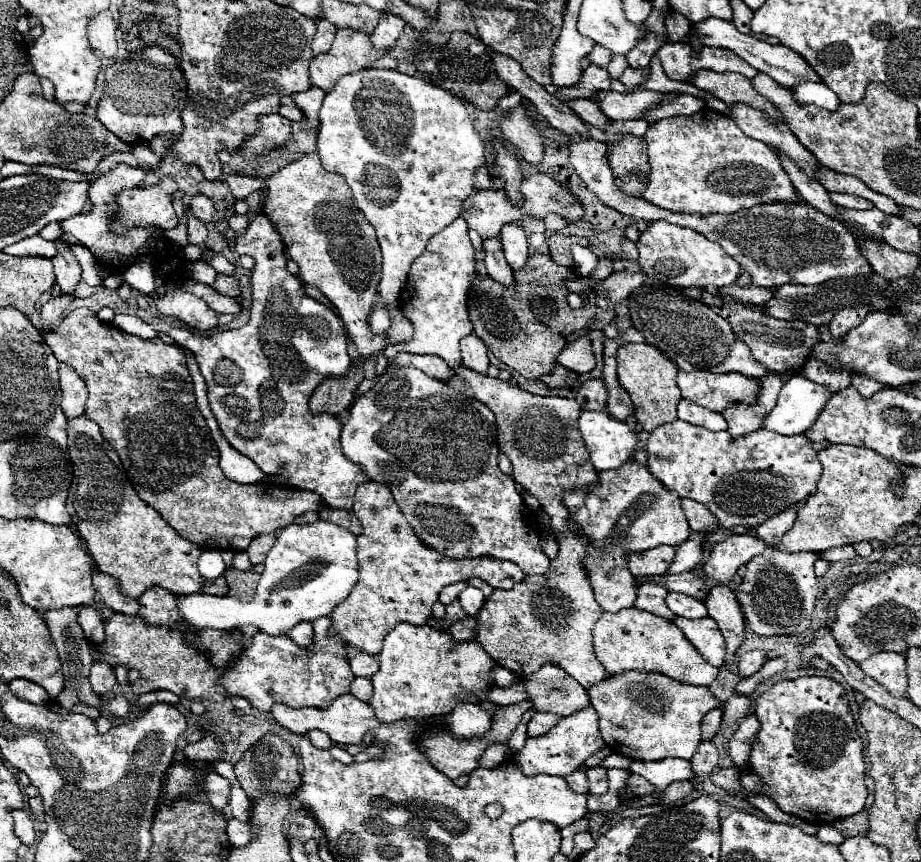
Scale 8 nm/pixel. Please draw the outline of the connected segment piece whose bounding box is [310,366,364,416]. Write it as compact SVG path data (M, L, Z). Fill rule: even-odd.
M352 366L346 378L328 378L324 380L310 398L310 412L312 414L332 414L338 416L340 412L348 410L354 396L356 386L362 382L364 372L358 366Z

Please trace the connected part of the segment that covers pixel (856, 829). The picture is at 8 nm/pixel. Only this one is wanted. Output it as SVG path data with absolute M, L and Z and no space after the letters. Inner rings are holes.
M864 808L858 814L852 814L852 816L846 816L842 820L836 820L832 826L840 834L844 834L846 838L850 838L850 836L868 836L868 810Z

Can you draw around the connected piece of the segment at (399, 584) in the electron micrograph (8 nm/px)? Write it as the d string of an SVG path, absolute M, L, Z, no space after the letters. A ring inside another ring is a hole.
M364 482L358 486L358 490L354 494L354 510L352 512L356 514L356 518L362 524L362 534L358 536L358 548L356 548L356 552L358 552L358 582L356 582L354 590L348 594L348 598L342 600L332 610L330 632L360 652L366 652L372 656L380 654L384 636L400 622L408 622L412 626L424 626L428 622L428 618L432 616L432 604L438 600L440 590L448 584L478 576L478 578L486 580L492 588L510 590L514 584L518 584L524 578L520 566L514 562L498 562L494 558L454 560L454 558L448 558L436 550L430 550L428 546L418 542L414 530L410 530L410 524L406 522L404 514L398 510L396 502L392 500L390 490L378 482Z

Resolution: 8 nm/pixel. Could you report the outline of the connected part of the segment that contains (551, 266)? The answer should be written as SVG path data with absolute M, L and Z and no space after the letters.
M536 254L530 256L526 266L518 272L514 272L514 280L516 280L516 290L508 290L504 286L500 286L498 282L494 282L492 278L478 278L474 290L470 292L470 320L474 324L474 334L478 338L484 340L484 344L488 346L488 350L506 366L514 368L520 376L528 378L528 380L538 380L540 376L552 372L558 354L564 350L568 336L574 333L574 330L586 328L590 324L590 320L594 320L594 328L602 330L606 324L610 324L614 320L614 310L612 308L598 308L598 306L582 306L578 310L572 310L566 302L568 296L568 288L564 284L566 278L576 278L578 274L570 268L558 266L556 262L552 262L552 258L548 254Z

